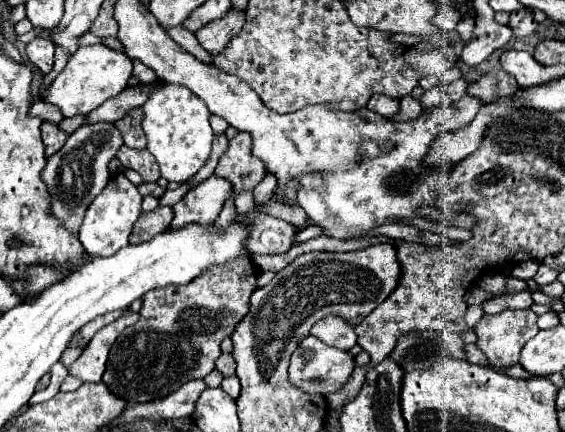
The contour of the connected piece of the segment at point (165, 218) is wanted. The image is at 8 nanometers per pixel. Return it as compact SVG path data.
M157 206L153 212L143 212L133 226L129 244L141 244L165 232L173 220L173 210L169 206Z

